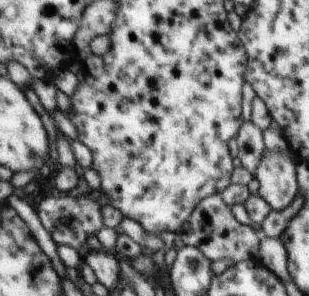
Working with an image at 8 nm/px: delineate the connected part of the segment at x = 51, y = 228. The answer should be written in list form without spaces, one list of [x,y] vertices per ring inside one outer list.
[[[54,191],[38,200],[35,210],[44,228],[51,234],[57,245],[65,244],[77,250],[83,250],[87,238],[91,234],[97,234],[101,228],[105,227],[103,216],[101,216],[101,206],[98,201],[89,196],[73,198]]]

